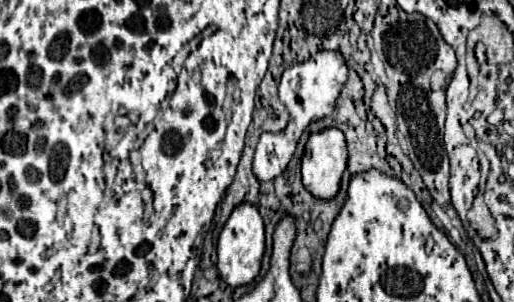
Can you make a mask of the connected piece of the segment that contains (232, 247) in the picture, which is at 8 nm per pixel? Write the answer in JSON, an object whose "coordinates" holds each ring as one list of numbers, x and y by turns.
{"coordinates":[[239,204,233,214,229,216,229,220,225,222,219,240,217,240,217,270,219,276,229,284,229,286,243,286,249,284,257,278,259,270,261,270,261,262,263,262,263,254,265,254,265,226,263,226,263,218,259,214,259,210,251,204]]}

